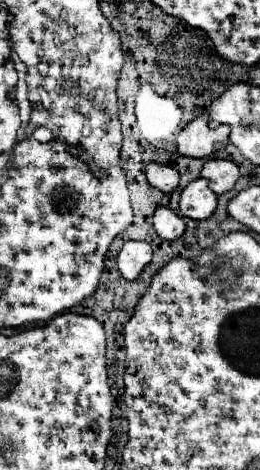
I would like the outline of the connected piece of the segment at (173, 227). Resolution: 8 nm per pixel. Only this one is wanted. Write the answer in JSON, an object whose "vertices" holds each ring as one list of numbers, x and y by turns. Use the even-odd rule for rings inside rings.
{"vertices":[[159,206,153,214,153,226,159,238,163,240,177,240,185,232,185,222,179,218,171,208]]}

